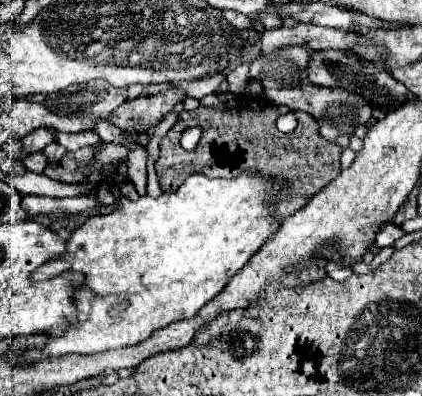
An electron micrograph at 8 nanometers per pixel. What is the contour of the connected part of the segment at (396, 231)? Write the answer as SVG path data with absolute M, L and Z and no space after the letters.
M387 222L387 224L379 226L375 240L377 240L377 244L381 244L381 248L385 248L385 246L391 246L395 240L399 240L403 234L405 232L399 226L395 226L393 222Z

